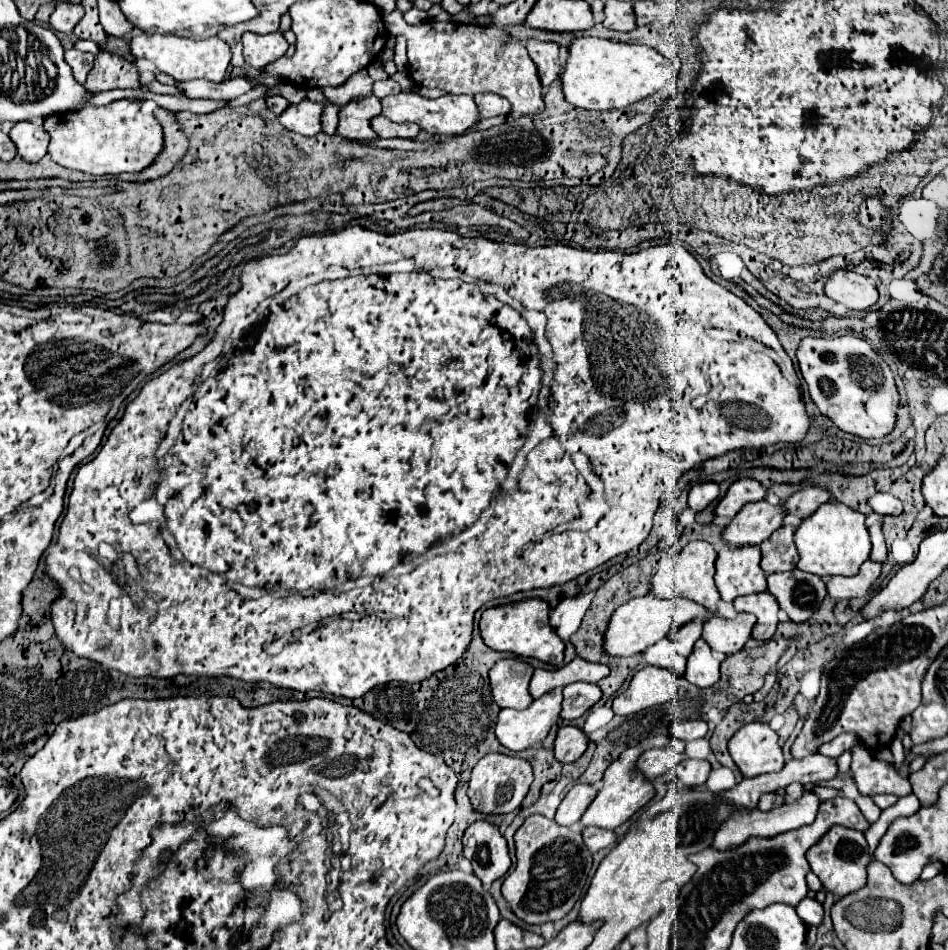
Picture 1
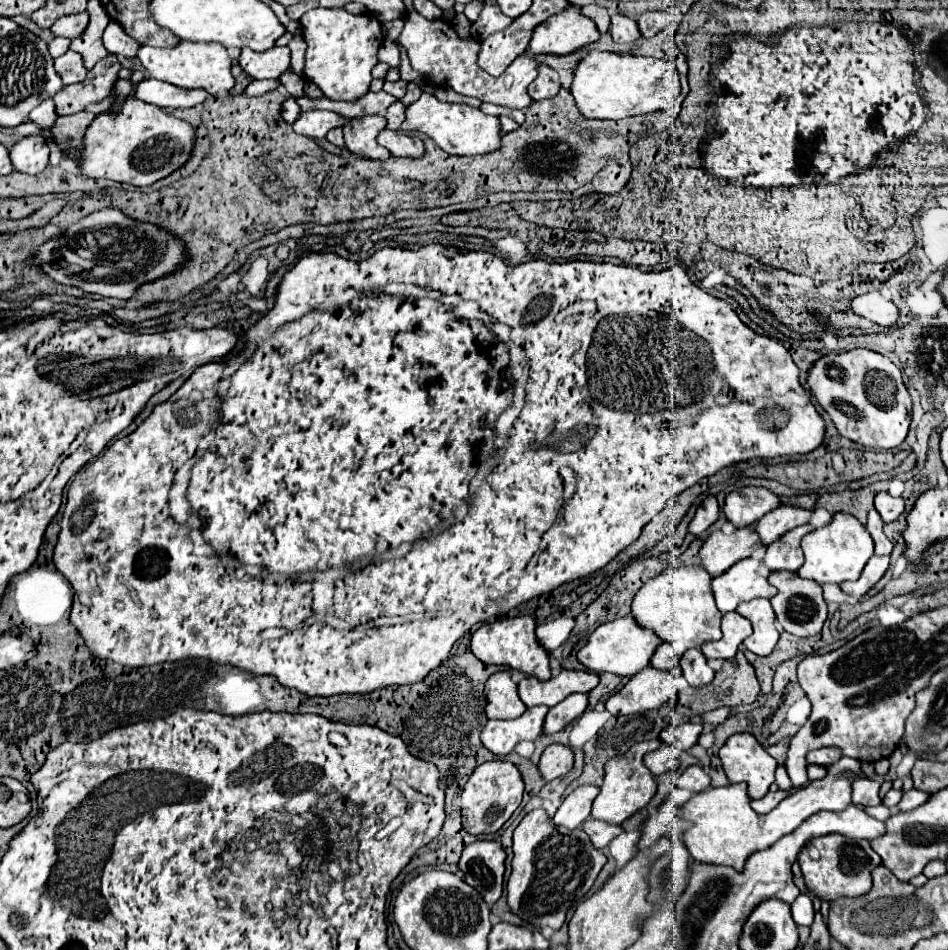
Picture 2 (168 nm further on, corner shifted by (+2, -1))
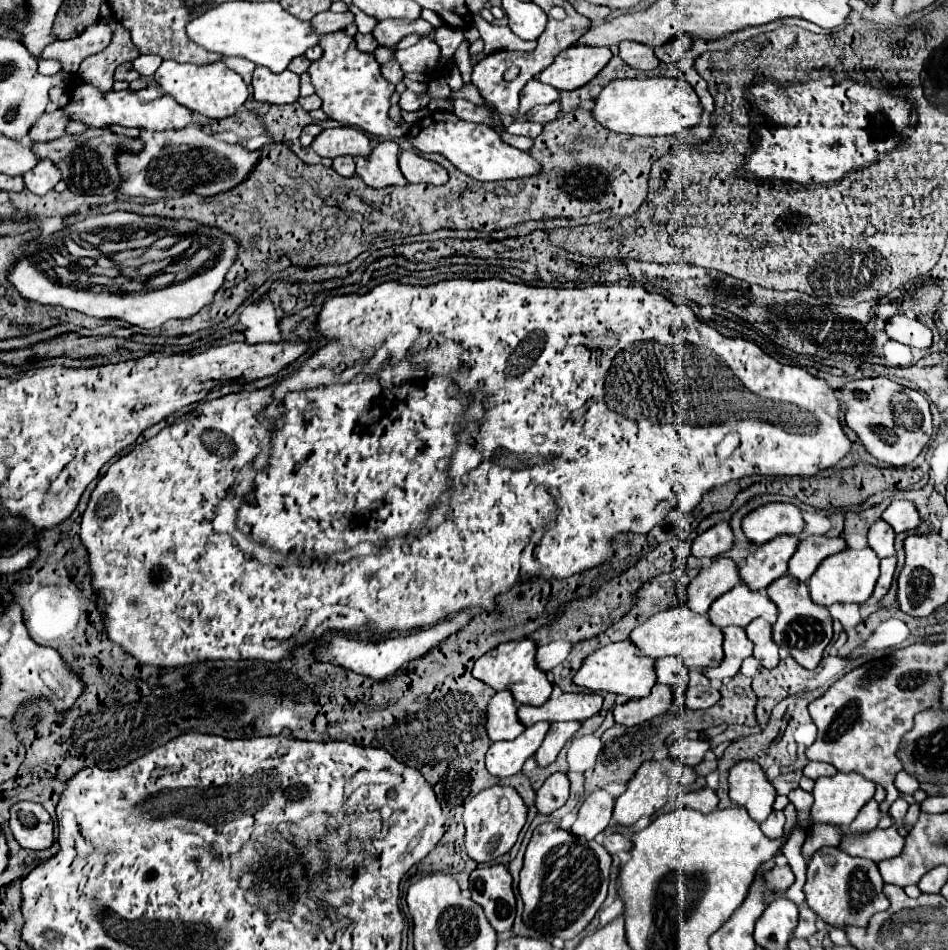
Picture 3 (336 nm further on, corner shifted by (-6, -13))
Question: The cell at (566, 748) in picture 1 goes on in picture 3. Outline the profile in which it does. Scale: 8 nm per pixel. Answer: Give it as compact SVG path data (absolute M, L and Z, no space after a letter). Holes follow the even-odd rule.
M553 773L547 777L543 787L537 791L537 811L539 813L553 813L559 809L569 797L569 777L567 773Z

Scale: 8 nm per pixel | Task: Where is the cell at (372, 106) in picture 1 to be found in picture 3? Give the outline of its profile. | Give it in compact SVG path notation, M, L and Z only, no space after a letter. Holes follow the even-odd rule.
M379 141L373 147L369 157L355 157L357 175L369 187L389 187L389 185L405 185L405 177L397 165L399 145L395 141Z

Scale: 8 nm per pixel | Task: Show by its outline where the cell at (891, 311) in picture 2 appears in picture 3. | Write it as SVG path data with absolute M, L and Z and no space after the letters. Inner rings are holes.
M893 315L885 323L885 333L889 339L895 339L903 345L927 349L931 345L931 331L917 319L909 319L907 315Z

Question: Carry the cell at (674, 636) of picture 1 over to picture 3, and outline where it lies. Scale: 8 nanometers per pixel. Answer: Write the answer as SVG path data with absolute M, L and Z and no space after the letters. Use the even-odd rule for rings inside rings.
M669 607L661 613L655 613L643 625L635 627L631 631L629 639L641 649L641 655L655 657L655 659L661 659L667 655L677 655L681 659L681 663L687 667L687 677L689 677L691 667L697 667L697 669L703 669L709 665L713 667L713 665L719 665L719 661L723 659L721 627L707 621L705 615L693 613L689 607Z

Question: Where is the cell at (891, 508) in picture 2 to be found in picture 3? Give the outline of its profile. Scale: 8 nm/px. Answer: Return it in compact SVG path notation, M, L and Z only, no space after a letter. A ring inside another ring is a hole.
M893 501L883 511L883 519L893 527L895 533L911 531L919 525L919 513L911 501Z

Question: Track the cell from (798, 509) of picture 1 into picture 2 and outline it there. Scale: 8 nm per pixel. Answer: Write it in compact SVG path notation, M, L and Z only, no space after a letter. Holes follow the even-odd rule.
M781 505L781 509L773 509L773 513L767 513L765 517L761 517L761 521L757 521L755 533L759 535L763 547L767 547L779 537L783 537L785 531L805 525L809 523L809 519L811 519L811 511L791 505Z

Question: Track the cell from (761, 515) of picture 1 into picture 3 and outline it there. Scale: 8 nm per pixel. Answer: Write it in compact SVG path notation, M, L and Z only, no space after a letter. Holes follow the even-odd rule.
M729 557L713 559L711 567L707 571L703 567L699 575L689 583L683 603L695 613L707 613L707 609L719 595L741 583L741 577L737 577L737 569L739 565Z

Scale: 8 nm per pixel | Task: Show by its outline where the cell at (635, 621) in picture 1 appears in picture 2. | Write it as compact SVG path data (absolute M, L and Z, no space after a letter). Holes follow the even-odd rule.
M629 615L629 617L609 621L601 625L597 631L593 631L589 635L587 645L579 649L577 659L591 673L613 673L619 677L633 677L649 665L659 643L661 639L655 633L649 633L649 629L641 629Z

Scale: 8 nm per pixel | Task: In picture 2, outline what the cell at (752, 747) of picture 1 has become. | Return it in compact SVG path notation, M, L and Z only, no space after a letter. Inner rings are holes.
M737 733L721 747L719 759L729 783L747 783L747 795L761 799L775 781L777 761L751 733Z

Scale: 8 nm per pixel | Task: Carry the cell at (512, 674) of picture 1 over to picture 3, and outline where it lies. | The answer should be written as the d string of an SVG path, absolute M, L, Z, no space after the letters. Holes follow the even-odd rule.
M499 691L489 701L487 707L487 733L491 741L509 741L525 731L525 725L519 723L517 705L513 693Z

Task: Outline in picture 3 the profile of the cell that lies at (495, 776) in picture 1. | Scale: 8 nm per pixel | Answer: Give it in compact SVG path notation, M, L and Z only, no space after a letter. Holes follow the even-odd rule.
M493 785L481 793L477 793L465 807L463 813L467 835L465 835L465 849L471 859L477 863L493 863L499 855L511 851L517 841L519 831L527 821L527 805L521 795L513 787Z

